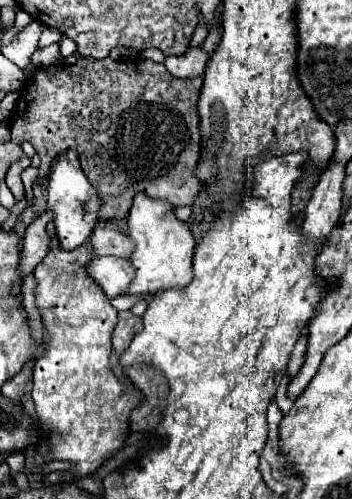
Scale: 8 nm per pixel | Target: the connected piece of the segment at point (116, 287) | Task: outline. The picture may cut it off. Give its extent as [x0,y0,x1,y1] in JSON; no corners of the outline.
[87,256,133,298]

